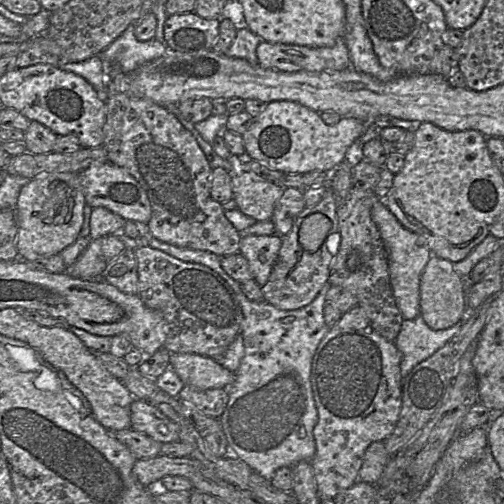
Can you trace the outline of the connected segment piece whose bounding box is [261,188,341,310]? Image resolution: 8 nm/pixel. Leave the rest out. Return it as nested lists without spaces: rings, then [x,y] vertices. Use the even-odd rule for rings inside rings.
[[[330,188],[325,197],[316,205],[305,207],[295,218],[292,229],[282,236],[278,257],[272,267],[268,281],[261,287],[264,301],[281,310],[296,310],[310,304],[328,281],[332,262],[340,247],[337,201]],[[312,213],[323,213],[332,222],[331,230],[316,252],[304,250],[299,242],[299,229],[303,220]]]

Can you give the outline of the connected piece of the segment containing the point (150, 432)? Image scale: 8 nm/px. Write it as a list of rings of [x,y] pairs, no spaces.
[[[134,399],[130,407],[131,426],[160,443],[179,441],[179,426],[147,401]]]

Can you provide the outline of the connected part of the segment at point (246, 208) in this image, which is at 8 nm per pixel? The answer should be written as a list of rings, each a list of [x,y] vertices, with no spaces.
[[[250,170],[232,174],[232,189],[237,208],[256,221],[272,218],[284,191],[279,183],[265,180]]]

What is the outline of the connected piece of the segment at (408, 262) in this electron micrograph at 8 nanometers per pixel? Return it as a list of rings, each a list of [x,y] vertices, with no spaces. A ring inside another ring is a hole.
[[[378,198],[371,209],[371,217],[383,239],[388,259],[390,282],[398,308],[404,319],[420,315],[420,279],[432,253],[414,232],[406,229],[390,212],[384,199]]]

